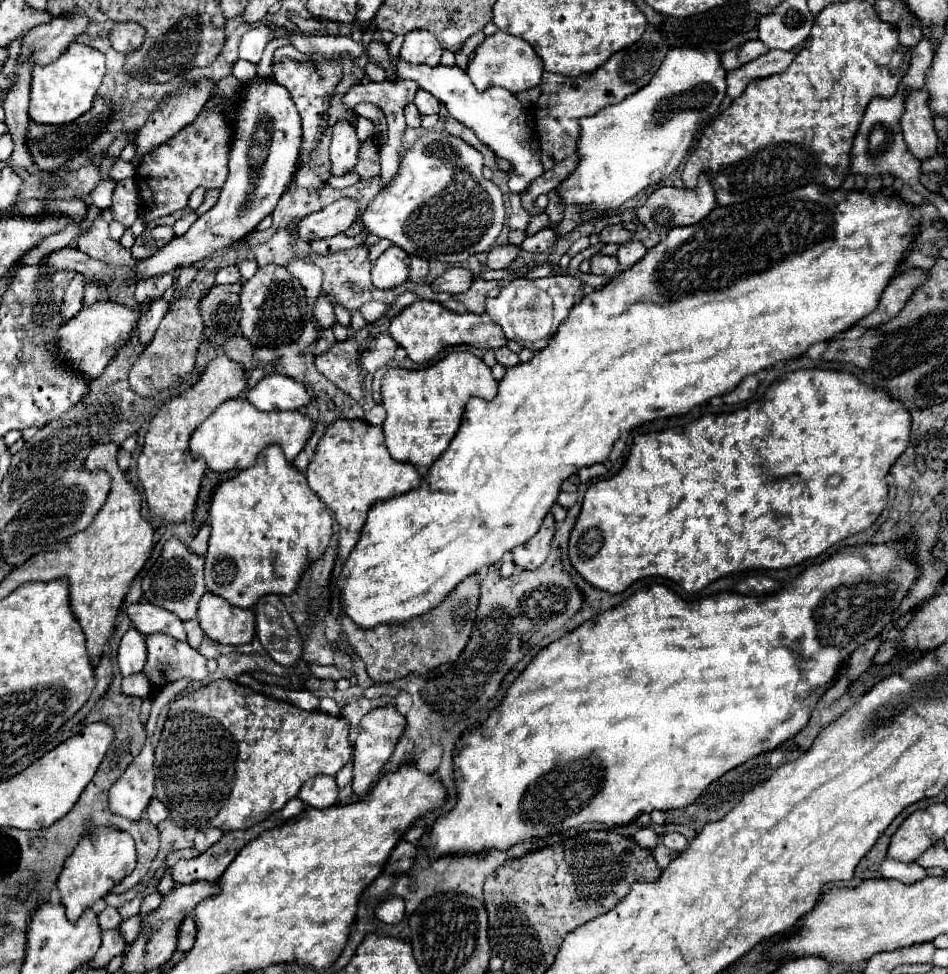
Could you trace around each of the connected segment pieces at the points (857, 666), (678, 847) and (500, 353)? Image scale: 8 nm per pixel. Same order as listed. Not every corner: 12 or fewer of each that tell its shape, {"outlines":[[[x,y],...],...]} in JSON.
{"outlines":[[[879,635],[851,653],[849,681],[871,665],[881,645]],[[665,833],[661,843],[673,851],[685,851],[687,839],[681,833]],[[509,347],[495,351],[497,363],[513,367],[519,363],[517,353]]]}

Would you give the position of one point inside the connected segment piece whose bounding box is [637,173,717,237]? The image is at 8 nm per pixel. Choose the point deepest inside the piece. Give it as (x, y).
(666, 208)

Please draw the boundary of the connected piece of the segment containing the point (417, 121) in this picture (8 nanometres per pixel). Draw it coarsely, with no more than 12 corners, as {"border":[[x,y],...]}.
{"border":[[413,103],[405,105],[409,127],[421,125],[421,115]]}

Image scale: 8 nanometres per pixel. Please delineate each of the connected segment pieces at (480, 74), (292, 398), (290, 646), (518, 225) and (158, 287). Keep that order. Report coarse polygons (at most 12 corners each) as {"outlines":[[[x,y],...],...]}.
{"outlines":[[[485,37],[467,63],[477,91],[519,93],[539,85],[543,65],[527,41]],[[271,373],[247,399],[259,411],[305,407],[311,397],[295,379]],[[279,595],[253,607],[255,633],[281,665],[301,659],[301,641]],[[515,193],[509,197],[510,229],[525,231],[531,214]],[[175,273],[137,281],[137,303],[159,299],[171,285]]]}

